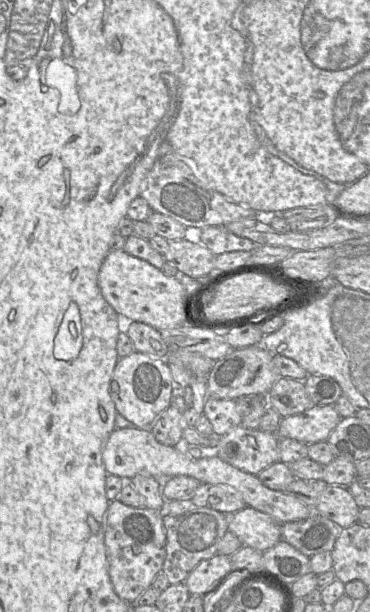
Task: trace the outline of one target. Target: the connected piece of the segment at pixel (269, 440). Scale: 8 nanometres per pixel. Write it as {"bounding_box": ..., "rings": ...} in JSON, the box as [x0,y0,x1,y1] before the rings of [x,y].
{"bounding_box":[215,425,280,475],"rings":[[[239,425],[219,436],[215,455],[246,473],[257,475],[280,461],[278,441],[277,433]]]}

